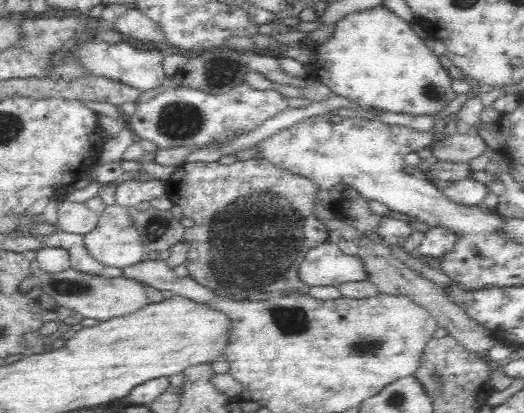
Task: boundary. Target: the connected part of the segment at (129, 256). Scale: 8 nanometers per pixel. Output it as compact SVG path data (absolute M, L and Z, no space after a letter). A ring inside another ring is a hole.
M118 204L108 205L107 209L98 215L97 225L83 235L83 244L87 254L99 264L107 268L128 268L141 262L144 247L140 235L130 218L129 209Z

